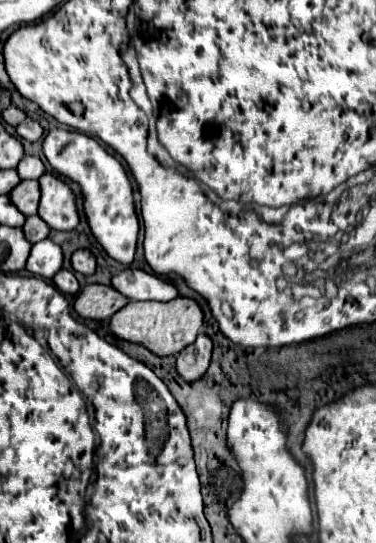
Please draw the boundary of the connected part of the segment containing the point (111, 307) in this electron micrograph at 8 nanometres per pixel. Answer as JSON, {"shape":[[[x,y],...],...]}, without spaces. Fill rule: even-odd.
{"shape":[[[86,285],[76,295],[74,311],[82,319],[106,321],[126,303],[128,299],[120,295],[116,289],[110,289],[110,285]]]}

